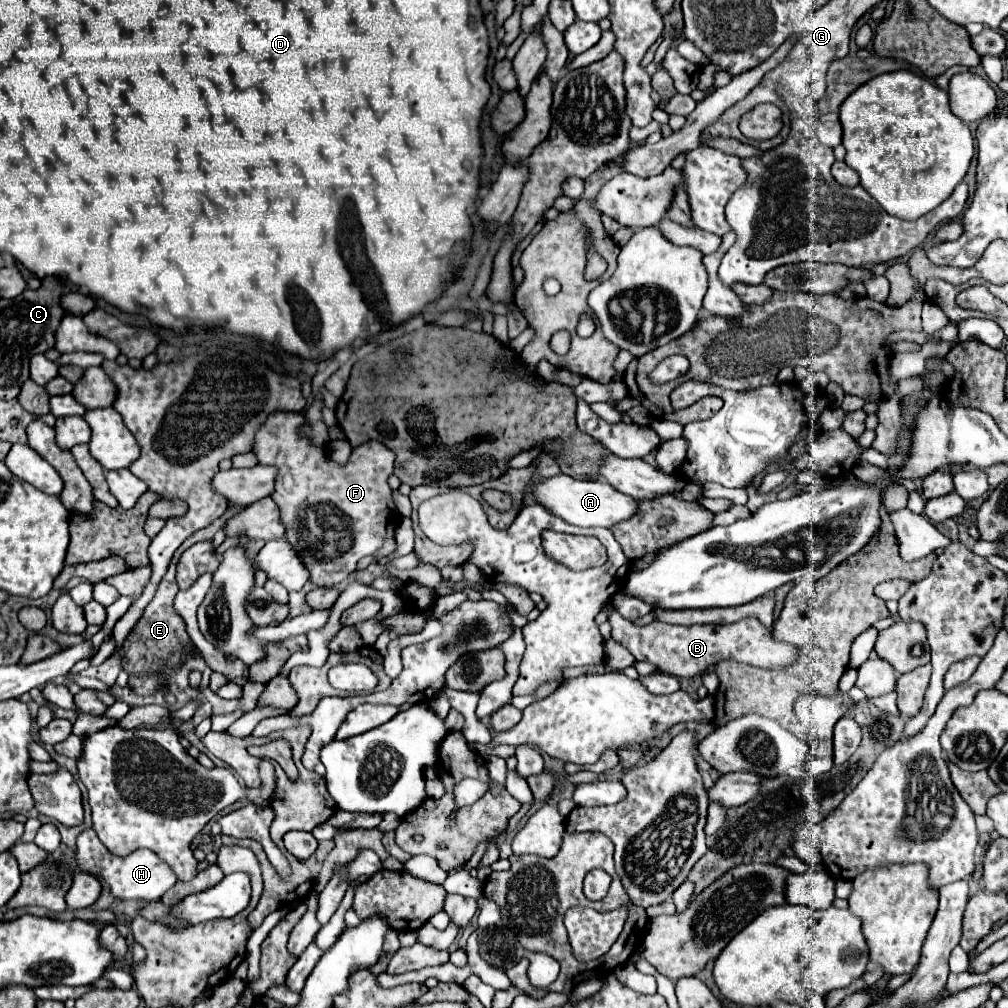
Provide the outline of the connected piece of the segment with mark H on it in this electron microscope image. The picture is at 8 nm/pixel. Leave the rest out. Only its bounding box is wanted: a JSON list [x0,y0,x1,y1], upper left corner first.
[76,828,176,900]

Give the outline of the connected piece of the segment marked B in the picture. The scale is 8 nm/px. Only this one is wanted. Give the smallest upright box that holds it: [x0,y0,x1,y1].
[608,612,794,678]

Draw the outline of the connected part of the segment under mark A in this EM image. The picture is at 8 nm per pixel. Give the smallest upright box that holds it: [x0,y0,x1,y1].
[532,474,638,528]

